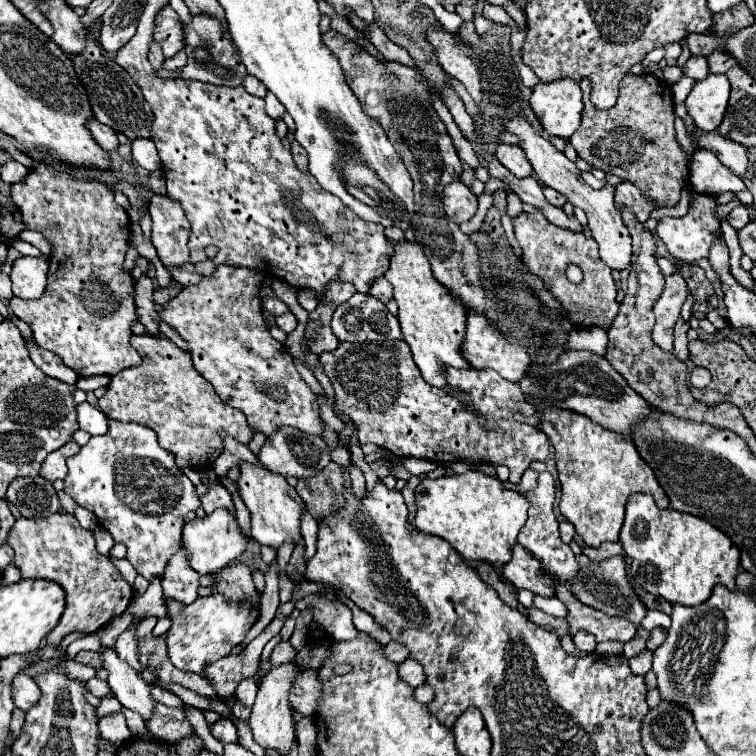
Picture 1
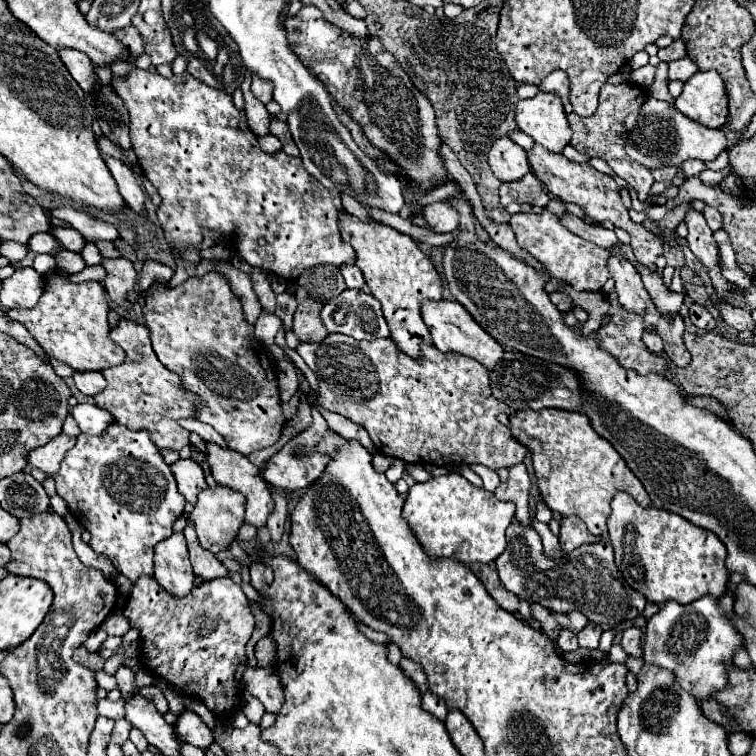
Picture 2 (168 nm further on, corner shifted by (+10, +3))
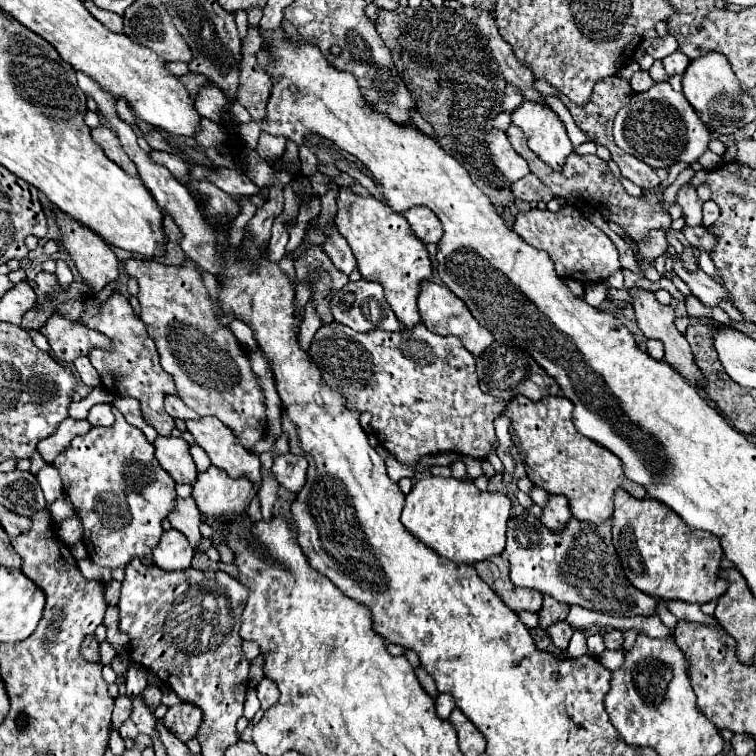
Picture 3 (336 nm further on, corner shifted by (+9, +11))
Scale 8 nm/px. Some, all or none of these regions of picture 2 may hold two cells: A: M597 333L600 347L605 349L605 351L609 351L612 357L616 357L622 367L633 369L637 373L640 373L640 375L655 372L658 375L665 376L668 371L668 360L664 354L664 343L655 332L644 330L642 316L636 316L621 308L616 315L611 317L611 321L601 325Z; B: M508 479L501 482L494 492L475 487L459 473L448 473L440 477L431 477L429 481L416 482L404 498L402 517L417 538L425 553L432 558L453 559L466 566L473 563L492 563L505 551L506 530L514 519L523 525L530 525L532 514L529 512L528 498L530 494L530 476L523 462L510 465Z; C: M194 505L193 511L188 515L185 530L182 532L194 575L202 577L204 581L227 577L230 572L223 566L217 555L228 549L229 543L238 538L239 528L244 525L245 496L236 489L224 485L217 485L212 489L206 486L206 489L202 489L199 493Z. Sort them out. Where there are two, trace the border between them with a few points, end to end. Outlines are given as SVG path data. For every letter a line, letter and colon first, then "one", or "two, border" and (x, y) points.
A: two, border (645, 331), (641, 335), (642, 342), (652, 352), (664, 356)
B: two, border (494, 492), (493, 494), (499, 500), (511, 501), (515, 505), (515, 518)
C: two, border (188, 517), (194, 526), (199, 543), (216, 556)

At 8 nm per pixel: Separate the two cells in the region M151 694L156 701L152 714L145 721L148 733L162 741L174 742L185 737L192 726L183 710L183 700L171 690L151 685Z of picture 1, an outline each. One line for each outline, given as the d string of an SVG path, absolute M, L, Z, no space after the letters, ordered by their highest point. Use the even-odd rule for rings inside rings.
M151 685L151 694L153 699L164 706L168 707L177 707L183 709L183 700L179 698L179 696L171 690L167 690L167 688L161 688L161 686L152 686Z
M157 701L151 716L144 721L148 733L162 741L178 741L193 731L182 708L164 706Z

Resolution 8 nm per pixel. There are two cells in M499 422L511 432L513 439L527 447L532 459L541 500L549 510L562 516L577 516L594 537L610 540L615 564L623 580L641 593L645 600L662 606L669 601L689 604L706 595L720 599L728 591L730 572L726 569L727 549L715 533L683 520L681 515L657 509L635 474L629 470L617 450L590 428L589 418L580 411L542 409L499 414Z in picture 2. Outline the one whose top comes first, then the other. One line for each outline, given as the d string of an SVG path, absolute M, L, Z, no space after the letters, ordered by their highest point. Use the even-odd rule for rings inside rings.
M542 409L541 411L514 411L511 414L499 414L499 422L503 423L511 432L513 439L527 447L532 459L533 471L537 478L541 500L546 503L549 510L557 511L562 516L577 516L586 525L586 529L594 537L607 539L608 517L611 514L611 500L615 494L625 492L633 497L641 507L651 504L648 493L635 474L629 470L625 461L617 450L608 444L606 439L598 437L590 428L589 418L580 411L567 411L561 409Z
M625 492L615 494L610 506L607 539L613 547L615 564L623 580L646 601L657 606L669 601L689 604L706 595L719 600L728 591L730 572L724 563L727 549L715 533L653 504L641 507Z

